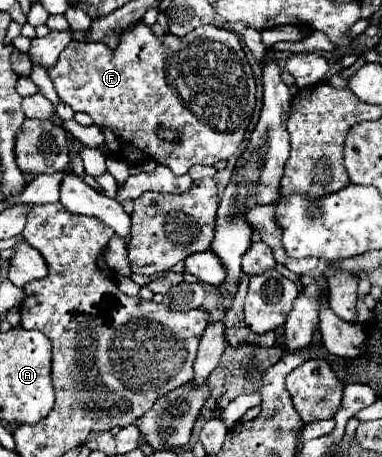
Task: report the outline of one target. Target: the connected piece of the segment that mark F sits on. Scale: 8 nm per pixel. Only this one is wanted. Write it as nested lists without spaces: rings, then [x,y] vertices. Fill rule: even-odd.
[[[141,21],[123,33],[121,41],[119,41],[119,47],[115,51],[111,51],[107,45],[103,43],[69,43],[69,47],[63,49],[63,53],[59,55],[59,61],[57,61],[57,67],[53,67],[53,71],[49,71],[49,77],[57,89],[57,95],[63,103],[71,105],[73,111],[83,111],[87,115],[93,117],[95,125],[99,125],[103,129],[105,135],[105,143],[109,147],[109,153],[113,153],[117,159],[121,161],[127,161],[127,163],[141,163],[143,159],[143,153],[149,153],[151,159],[155,159],[157,163],[163,163],[163,165],[171,165],[173,173],[175,175],[185,175],[193,165],[215,165],[217,161],[221,159],[231,159],[235,155],[235,151],[239,149],[243,137],[245,137],[245,131],[247,131],[247,125],[249,125],[249,119],[253,115],[253,109],[255,109],[255,79],[253,79],[253,71],[251,71],[251,65],[243,53],[243,47],[241,47],[241,41],[239,37],[229,31],[229,29],[223,29],[223,27],[215,27],[215,25],[209,25],[209,27],[199,27],[197,31],[191,31],[189,35],[185,37],[175,37],[175,35],[161,35],[161,37],[155,37],[151,33],[151,29],[147,25],[143,25]],[[163,125],[165,129],[173,129],[179,133],[181,141],[179,143],[169,143],[169,141],[163,141],[157,137],[157,127]]]

